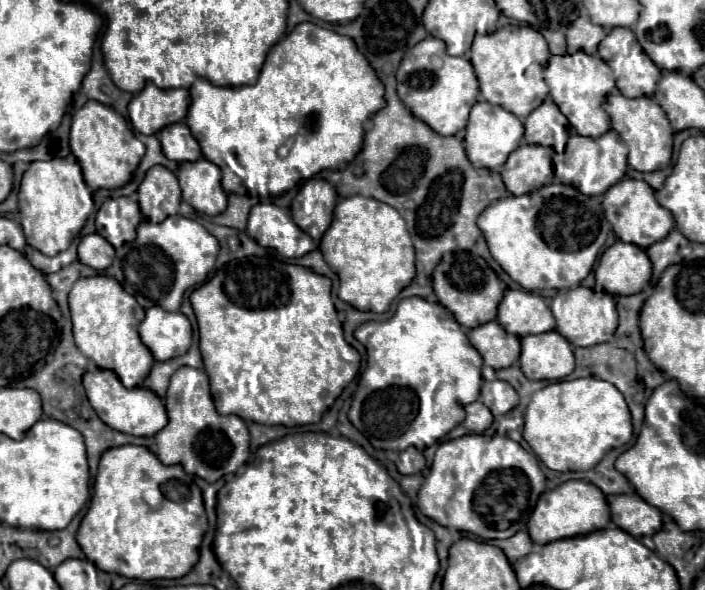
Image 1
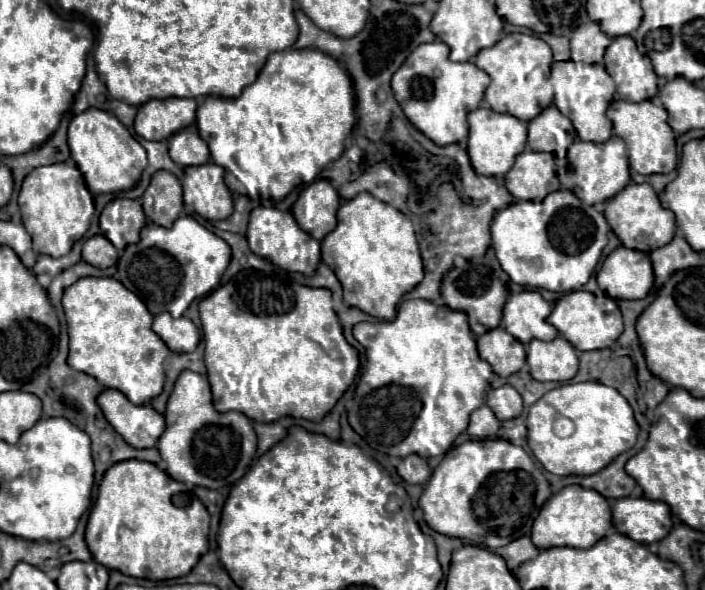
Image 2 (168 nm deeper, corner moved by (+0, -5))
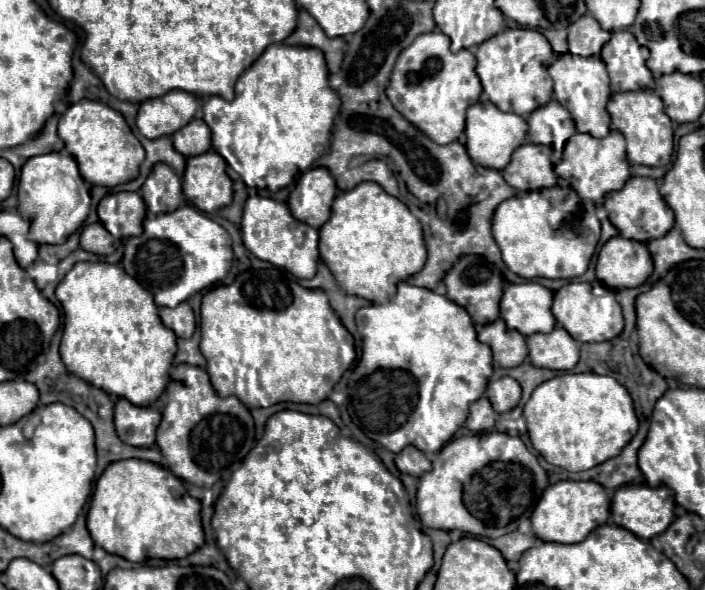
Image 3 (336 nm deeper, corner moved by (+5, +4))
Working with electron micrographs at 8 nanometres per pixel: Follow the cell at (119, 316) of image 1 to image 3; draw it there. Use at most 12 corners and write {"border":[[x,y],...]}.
{"border":[[120,266],[58,284],[66,370],[136,406],[178,346]]}

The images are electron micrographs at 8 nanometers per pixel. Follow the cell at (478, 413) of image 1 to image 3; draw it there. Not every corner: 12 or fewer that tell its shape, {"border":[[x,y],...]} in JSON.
{"border":[[488,398],[470,404],[466,426],[490,432],[496,422]]}

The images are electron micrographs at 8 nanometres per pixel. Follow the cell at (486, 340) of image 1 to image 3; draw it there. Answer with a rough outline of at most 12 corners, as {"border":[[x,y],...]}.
{"border":[[502,318],[484,324],[478,340],[494,364],[516,368],[528,356],[524,336]]}

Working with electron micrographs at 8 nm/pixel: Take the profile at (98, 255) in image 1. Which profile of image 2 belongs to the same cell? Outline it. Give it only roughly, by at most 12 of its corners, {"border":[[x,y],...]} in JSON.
{"border":[[95,235],[83,245],[83,261],[99,269],[117,263],[107,237]]}

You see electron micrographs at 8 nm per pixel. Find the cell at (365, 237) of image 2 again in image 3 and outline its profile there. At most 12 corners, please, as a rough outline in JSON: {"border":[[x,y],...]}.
{"border":[[376,182],[342,192],[320,258],[346,294],[386,304],[420,272],[420,220]]}

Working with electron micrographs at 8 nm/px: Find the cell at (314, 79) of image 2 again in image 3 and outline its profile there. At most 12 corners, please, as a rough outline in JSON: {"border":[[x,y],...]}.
{"border":[[270,44],[210,96],[227,174],[276,192],[328,150],[320,50]]}

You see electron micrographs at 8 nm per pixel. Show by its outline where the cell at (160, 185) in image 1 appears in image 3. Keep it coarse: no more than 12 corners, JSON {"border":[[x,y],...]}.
{"border":[[156,164],[140,188],[154,214],[174,212],[182,182],[168,164]]}

